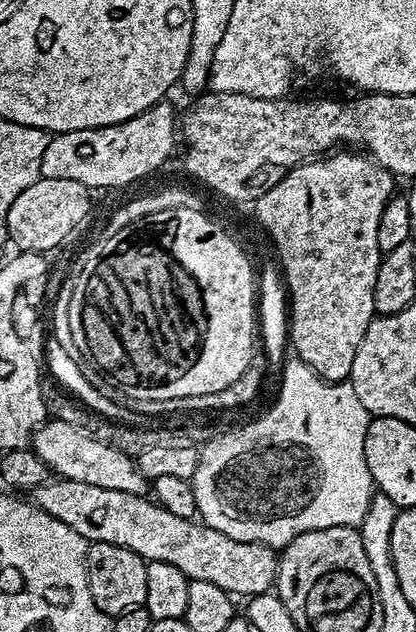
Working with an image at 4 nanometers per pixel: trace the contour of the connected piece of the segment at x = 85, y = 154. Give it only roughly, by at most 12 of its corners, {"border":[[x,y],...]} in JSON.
{"border":[[171,101],[52,134],[40,177],[128,186],[178,146]]}

